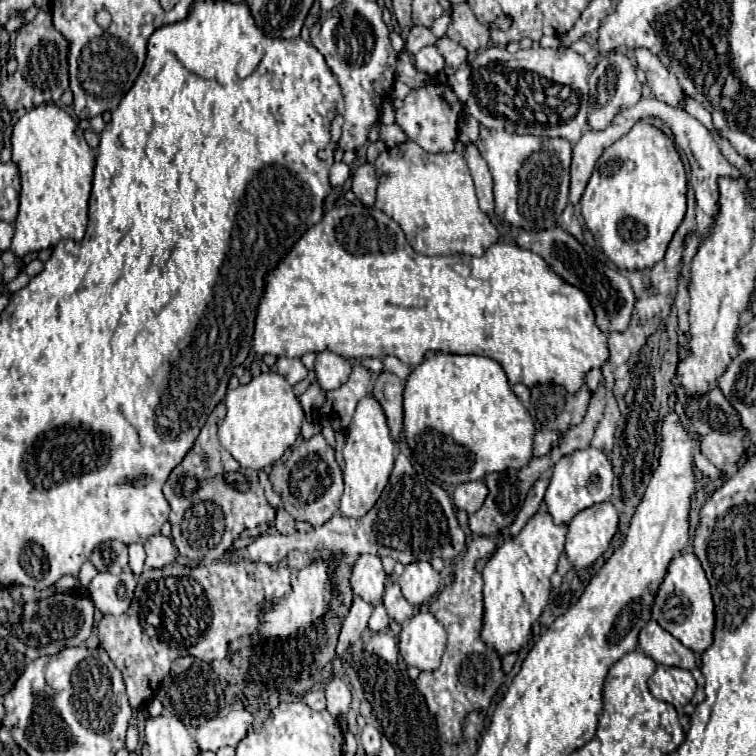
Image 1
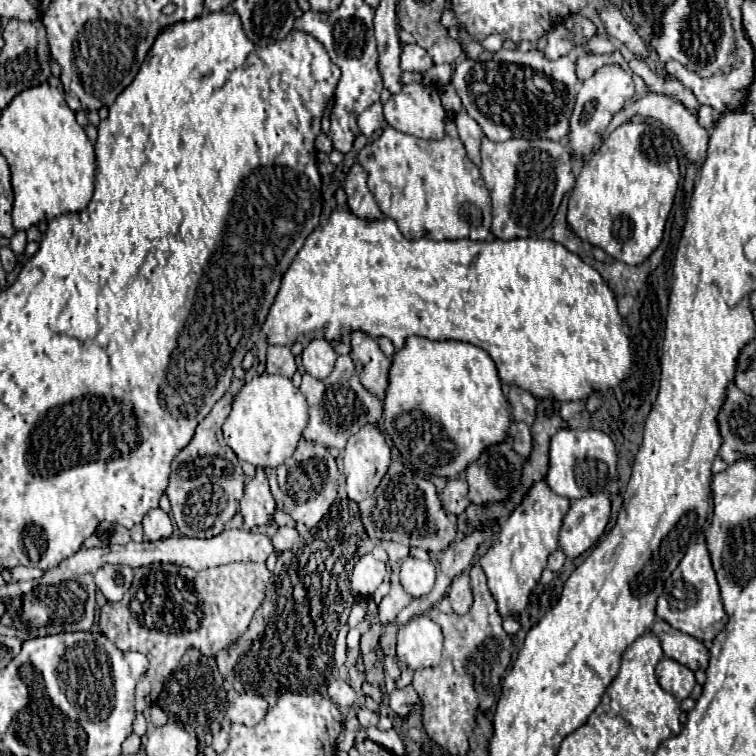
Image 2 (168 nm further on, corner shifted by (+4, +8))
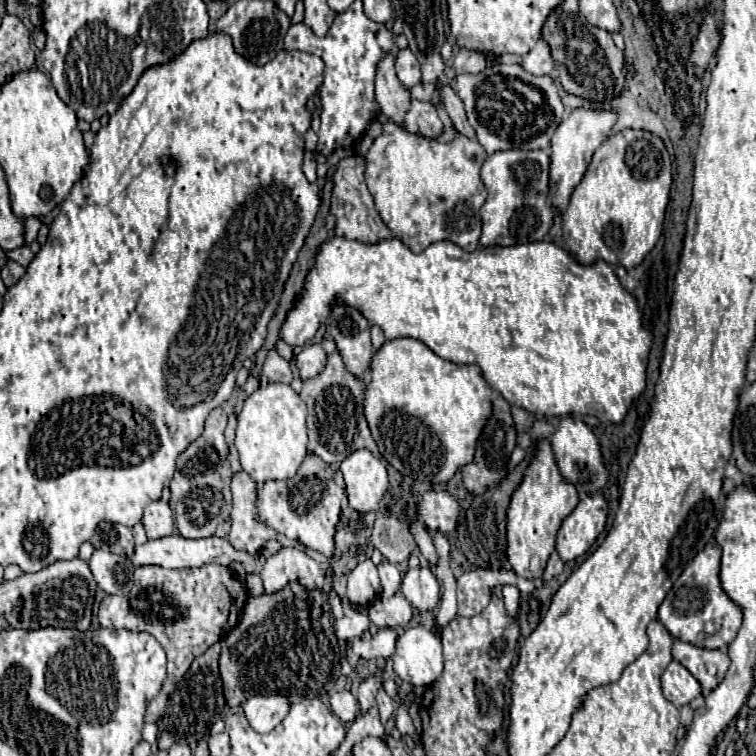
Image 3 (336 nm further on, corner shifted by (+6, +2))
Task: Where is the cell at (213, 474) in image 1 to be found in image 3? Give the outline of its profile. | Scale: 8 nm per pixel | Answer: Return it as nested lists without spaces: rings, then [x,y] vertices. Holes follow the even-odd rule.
[[[216,407],[206,417],[206,427],[202,435],[178,457],[176,473],[170,483],[170,507],[174,511],[176,527],[186,539],[204,539],[212,537],[216,527],[230,517],[232,511],[232,491],[230,479],[232,469],[228,463],[228,445],[224,441],[226,427],[226,411]]]

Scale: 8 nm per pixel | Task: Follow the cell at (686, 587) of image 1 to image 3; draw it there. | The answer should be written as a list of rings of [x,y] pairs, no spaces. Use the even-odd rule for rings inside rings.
[[[710,543],[682,571],[682,575],[676,579],[670,593],[664,597],[664,601],[662,601],[662,605],[658,609],[658,621],[676,639],[682,639],[686,643],[692,643],[692,645],[704,647],[704,649],[726,651],[726,645],[736,637],[736,633],[740,629],[742,611],[722,591],[718,569],[720,569],[720,549],[718,549],[718,545]],[[706,623],[714,623],[718,627],[718,631],[714,635],[702,639],[700,633],[704,631]]]

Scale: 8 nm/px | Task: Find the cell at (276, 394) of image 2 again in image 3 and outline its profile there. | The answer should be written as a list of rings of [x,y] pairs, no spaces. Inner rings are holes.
[[[270,383],[258,387],[242,407],[238,415],[234,445],[240,453],[242,469],[258,483],[268,479],[286,479],[296,473],[298,465],[306,457],[306,403],[286,383]]]

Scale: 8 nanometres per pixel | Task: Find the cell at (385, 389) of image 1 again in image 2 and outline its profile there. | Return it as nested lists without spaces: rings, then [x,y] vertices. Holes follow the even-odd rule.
[[[350,331],[350,357],[354,361],[354,367],[358,371],[360,383],[374,393],[376,397],[384,397],[384,391],[388,387],[388,369],[390,359],[380,351],[378,343],[364,331]]]

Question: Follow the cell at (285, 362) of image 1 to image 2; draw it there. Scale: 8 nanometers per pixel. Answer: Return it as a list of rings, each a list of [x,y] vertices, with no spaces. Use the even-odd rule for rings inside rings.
[[[270,345],[268,347],[268,367],[266,373],[278,373],[284,377],[292,377],[296,373],[296,361],[290,347]]]

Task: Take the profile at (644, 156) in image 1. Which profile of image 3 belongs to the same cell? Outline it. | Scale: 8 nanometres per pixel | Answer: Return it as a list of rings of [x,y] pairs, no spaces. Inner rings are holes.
[[[634,129],[610,135],[596,149],[582,181],[572,191],[568,209],[562,215],[566,247],[584,265],[604,259],[610,265],[620,263],[626,269],[634,269],[654,249],[662,235],[670,185],[672,161],[660,137],[650,131]]]

